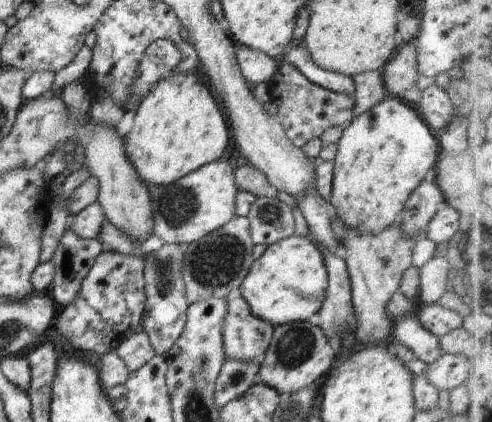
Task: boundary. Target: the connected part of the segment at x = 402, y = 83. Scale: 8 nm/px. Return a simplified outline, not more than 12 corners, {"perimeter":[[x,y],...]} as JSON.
{"perimeter":[[414,43],[398,47],[381,71],[399,98],[420,78]]}

